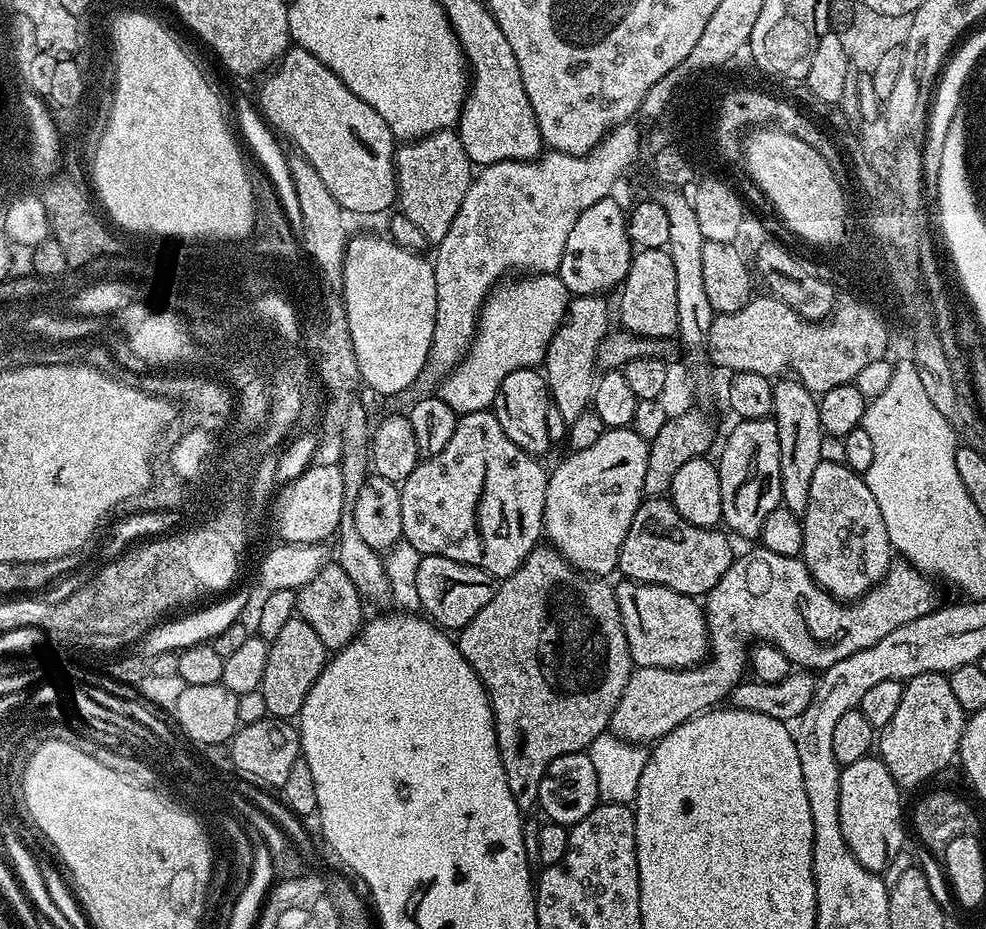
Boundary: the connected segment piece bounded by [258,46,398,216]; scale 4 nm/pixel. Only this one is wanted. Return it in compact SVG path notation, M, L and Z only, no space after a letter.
M292 46L260 82L260 115L318 170L345 213L376 216L397 203L398 141L382 117L370 110L330 66L318 62L306 49Z

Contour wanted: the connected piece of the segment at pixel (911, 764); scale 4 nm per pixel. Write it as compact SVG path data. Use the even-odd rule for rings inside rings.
M945 673L918 674L913 680L907 681L904 684L902 703L898 705L894 718L890 718L890 722L886 722L886 726L878 736L878 755L886 766L886 770L890 770L894 782L899 784L901 789L908 790L915 784L926 783L931 776L938 775L951 760L955 761L960 750L965 719L966 714L962 710L962 706L958 706Z

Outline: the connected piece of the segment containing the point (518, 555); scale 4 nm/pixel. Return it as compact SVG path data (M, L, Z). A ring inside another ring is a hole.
M495 411L487 412L466 412L463 413L456 421L456 429L450 442L442 450L442 454L434 454L427 458L421 459L416 469L400 485L400 497L402 498L402 530L404 531L403 539L410 546L414 546L421 554L426 556L441 556L450 558L454 562L469 564L475 568L481 568L484 572L489 572L493 578L503 578L514 574L518 566L522 566L533 548L541 543L542 533L544 530L544 507L546 506L546 486L550 475L549 469L543 468L541 461L535 456L531 456L526 450L514 446L510 438L506 438L506 430L498 422Z

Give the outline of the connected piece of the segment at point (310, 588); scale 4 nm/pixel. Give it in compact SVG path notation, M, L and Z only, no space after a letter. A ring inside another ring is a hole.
M336 562L325 564L322 570L318 570L318 574L314 574L314 578L310 578L310 582L306 582L306 586L302 586L296 592L299 619L314 626L314 634L322 638L322 646L332 654L339 652L359 634L366 620L364 605L366 604L359 590Z

